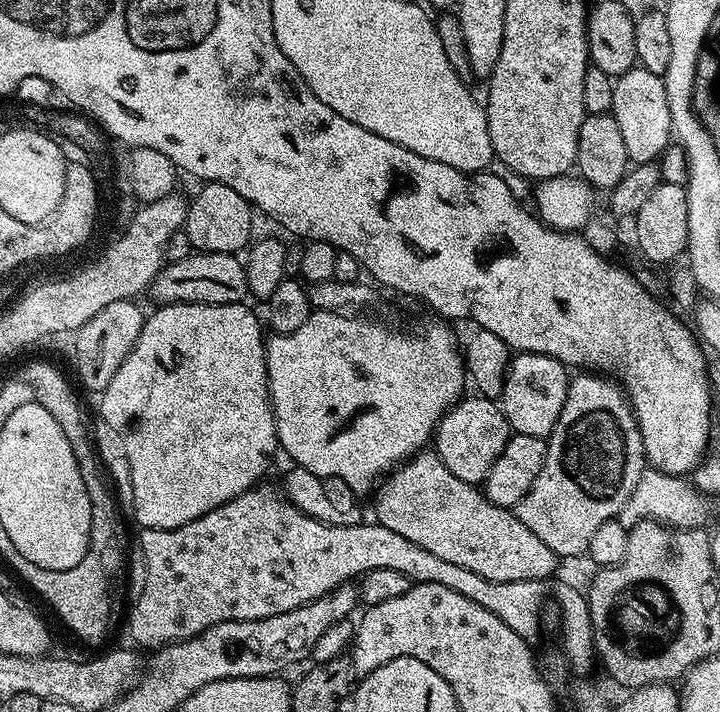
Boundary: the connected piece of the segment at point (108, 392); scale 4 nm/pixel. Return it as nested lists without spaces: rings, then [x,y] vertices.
[[[241,302],[238,304],[166,304],[157,307],[156,313],[149,315],[145,319],[142,326],[142,334],[138,334],[138,342],[134,342],[134,350],[130,350],[130,354],[126,358],[126,362],[122,362],[122,366],[118,366],[118,374],[114,374],[114,378],[110,378],[110,386],[106,386],[103,392],[99,393],[100,400],[100,416],[112,428],[120,428],[123,424],[136,424],[128,432],[128,437],[124,440],[124,456],[128,459],[128,480],[132,483],[132,512],[136,515],[137,525],[140,528],[161,528],[162,530],[170,530],[178,526],[186,526],[186,522],[194,522],[194,518],[202,518],[202,514],[206,514],[210,510],[214,510],[218,506],[222,506],[226,502],[230,502],[236,496],[247,492],[249,488],[257,483],[256,480],[268,468],[268,463],[272,460],[272,455],[278,452],[278,441],[276,438],[276,419],[272,413],[272,397],[268,395],[268,367],[266,366],[266,354],[264,346],[266,343],[266,332],[262,327],[262,320],[255,316],[250,309],[247,308],[247,303]]]

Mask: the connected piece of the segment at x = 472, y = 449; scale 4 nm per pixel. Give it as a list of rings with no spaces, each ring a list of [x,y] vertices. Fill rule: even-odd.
[[[479,394],[470,396],[453,404],[436,425],[434,451],[446,470],[454,474],[454,478],[462,478],[462,482],[480,486],[490,474],[494,462],[498,462],[508,441],[510,429],[504,410],[497,401]]]

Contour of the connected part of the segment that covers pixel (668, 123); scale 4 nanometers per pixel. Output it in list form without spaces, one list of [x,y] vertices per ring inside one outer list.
[[[647,66],[631,68],[626,74],[615,77],[610,115],[618,122],[618,130],[622,130],[626,154],[633,165],[659,161],[673,139],[672,115],[664,77],[661,73],[650,71]]]

